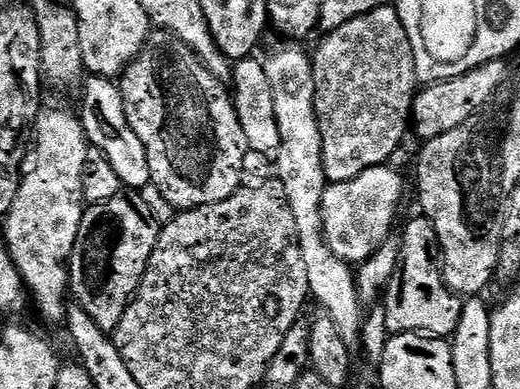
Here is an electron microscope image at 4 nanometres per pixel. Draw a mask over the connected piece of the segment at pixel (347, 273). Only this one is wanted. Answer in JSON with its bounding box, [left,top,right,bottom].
[264,45,363,349]

